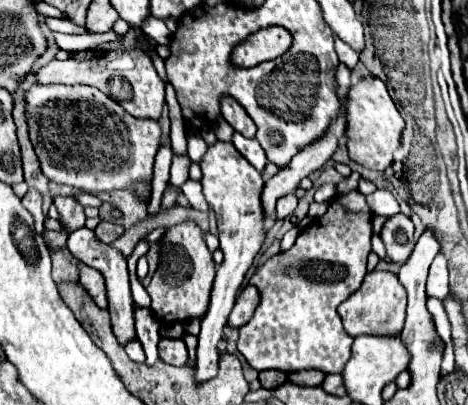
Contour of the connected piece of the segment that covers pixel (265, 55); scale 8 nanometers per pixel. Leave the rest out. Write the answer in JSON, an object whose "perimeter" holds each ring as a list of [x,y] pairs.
{"perimeter":[[[280,26],[264,28],[248,36],[244,42],[234,46],[232,50],[232,66],[236,68],[252,68],[260,62],[272,60],[284,54],[292,44],[292,36],[288,30]]]}

